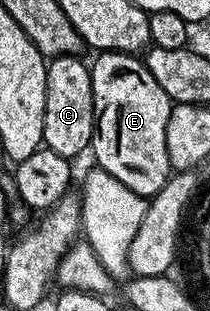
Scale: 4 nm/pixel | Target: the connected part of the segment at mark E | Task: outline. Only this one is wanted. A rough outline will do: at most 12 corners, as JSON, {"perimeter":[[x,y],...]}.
{"perimeter":[[145,61],[90,66],[92,155],[147,200],[172,177],[168,92]]}

